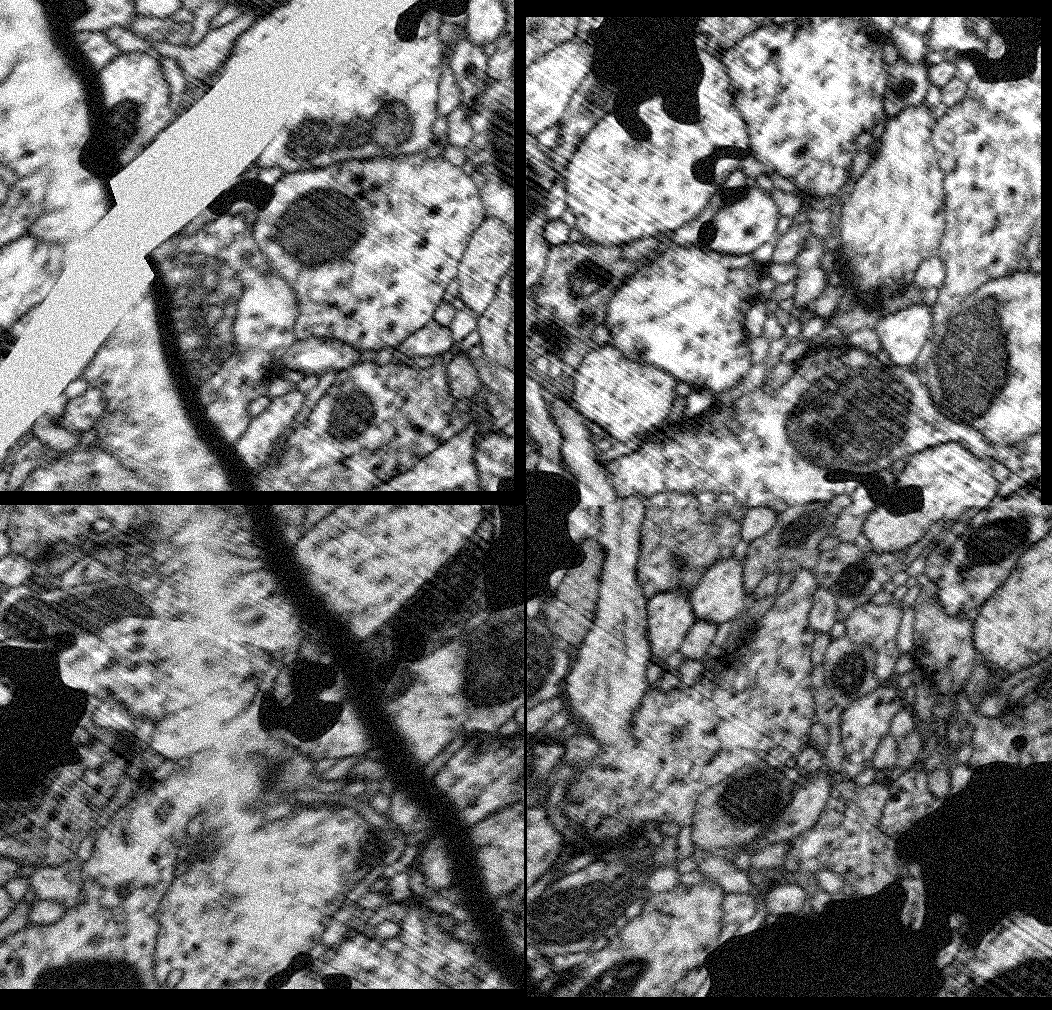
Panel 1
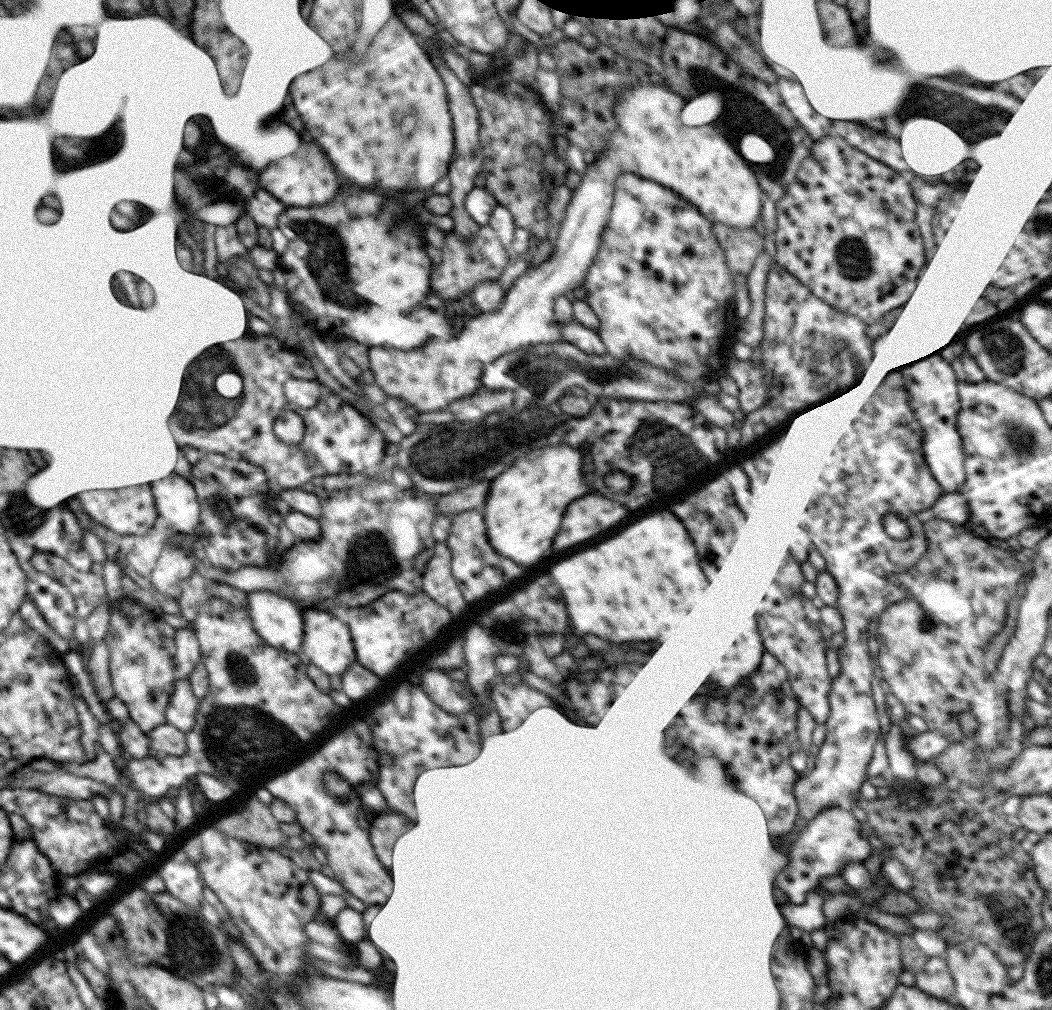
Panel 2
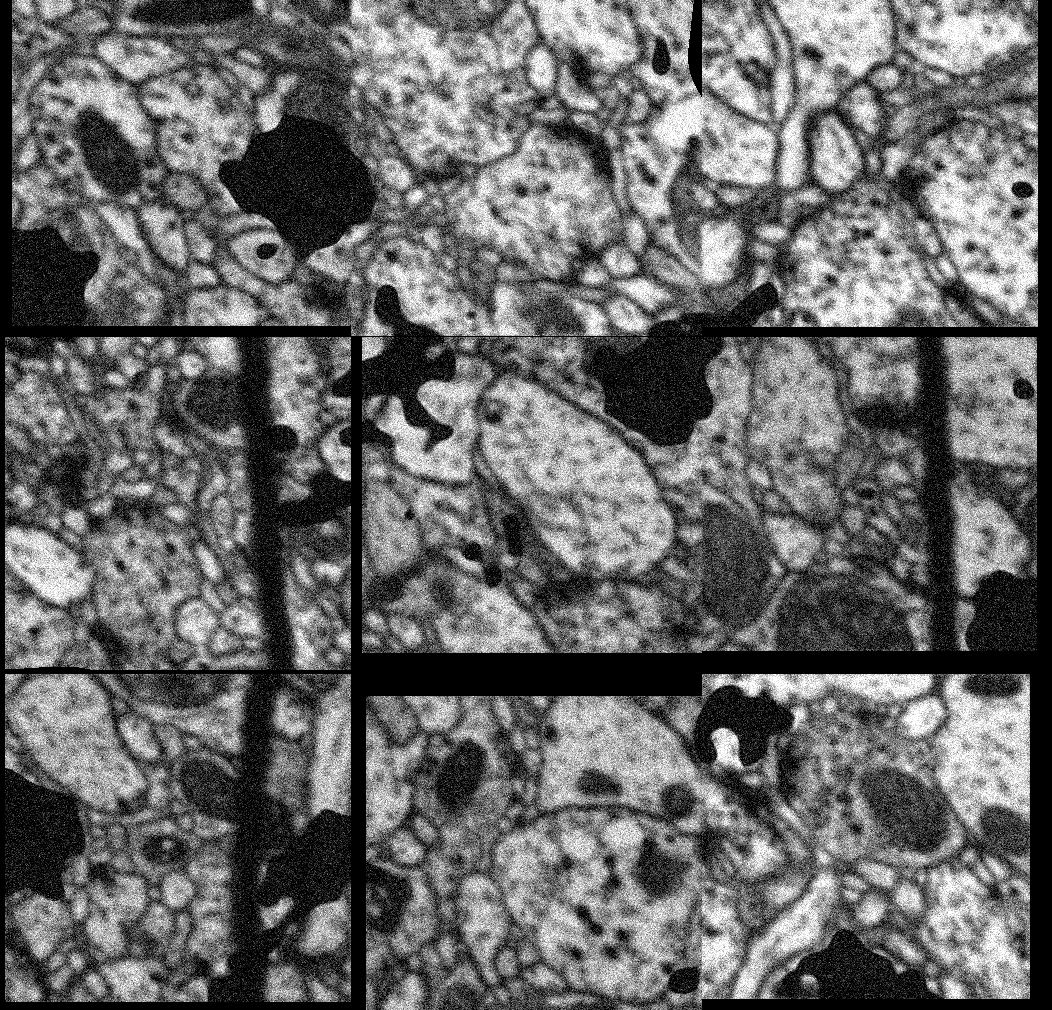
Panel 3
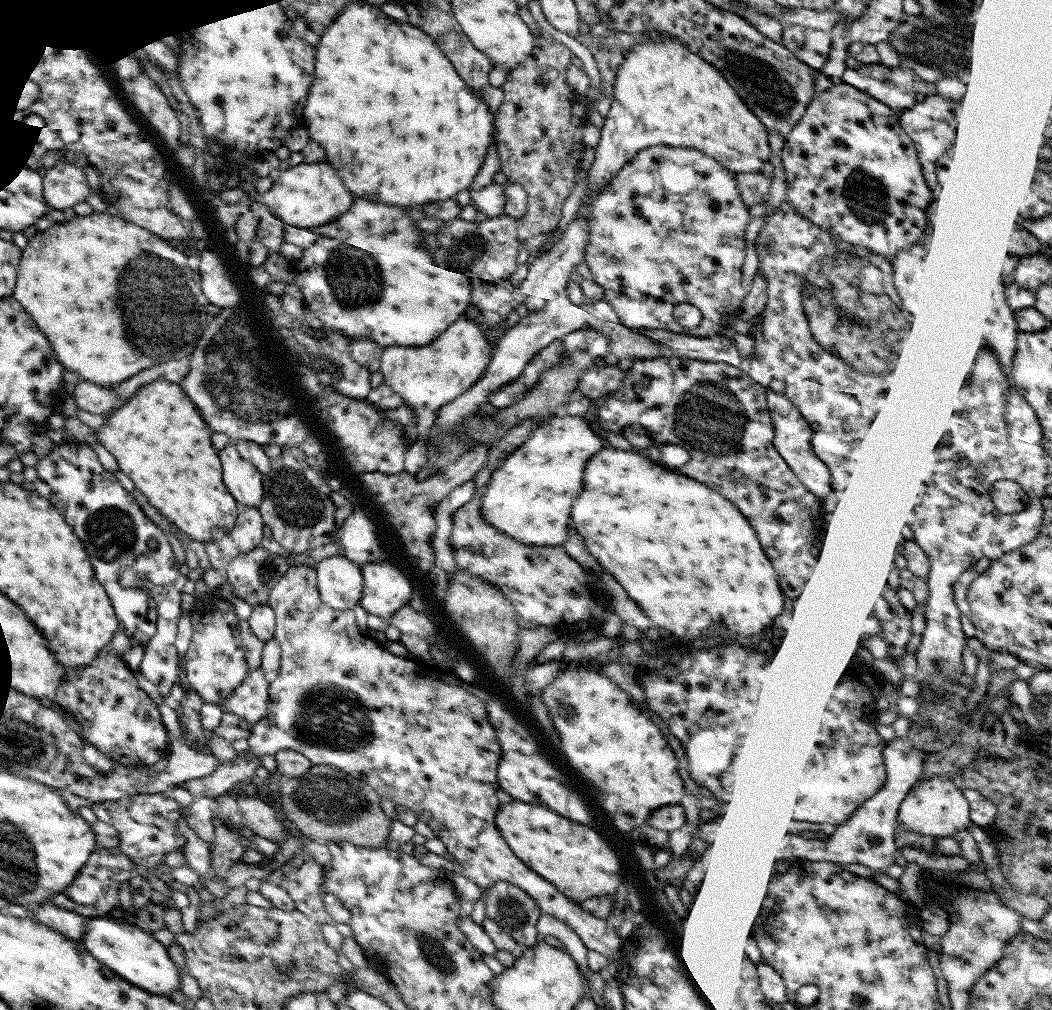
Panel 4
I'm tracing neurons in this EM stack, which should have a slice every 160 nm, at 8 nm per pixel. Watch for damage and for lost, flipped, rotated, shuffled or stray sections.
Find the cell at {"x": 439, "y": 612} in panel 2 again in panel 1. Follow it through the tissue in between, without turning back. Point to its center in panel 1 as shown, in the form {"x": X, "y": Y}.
{"x": 669, "y": 616}

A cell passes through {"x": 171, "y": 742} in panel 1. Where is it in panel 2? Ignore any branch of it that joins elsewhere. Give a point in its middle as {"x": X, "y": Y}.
{"x": 834, "y": 836}

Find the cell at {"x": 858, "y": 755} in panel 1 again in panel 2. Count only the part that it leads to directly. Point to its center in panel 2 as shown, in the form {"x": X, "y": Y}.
{"x": 182, "y": 713}

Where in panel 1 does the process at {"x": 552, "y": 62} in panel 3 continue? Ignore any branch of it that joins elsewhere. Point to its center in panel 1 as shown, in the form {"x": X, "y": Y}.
{"x": 83, "y": 410}

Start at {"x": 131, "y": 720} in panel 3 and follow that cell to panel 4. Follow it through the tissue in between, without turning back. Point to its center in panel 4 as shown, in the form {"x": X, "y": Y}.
{"x": 244, "y": 481}

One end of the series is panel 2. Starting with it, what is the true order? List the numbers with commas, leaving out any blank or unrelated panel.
2, 4, 3, 1

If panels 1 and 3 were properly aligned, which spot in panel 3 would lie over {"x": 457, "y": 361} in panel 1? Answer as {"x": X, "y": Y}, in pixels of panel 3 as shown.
{"x": 507, "y": 1006}

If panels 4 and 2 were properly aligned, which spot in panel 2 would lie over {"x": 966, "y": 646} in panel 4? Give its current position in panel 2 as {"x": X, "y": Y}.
{"x": 873, "y": 686}

